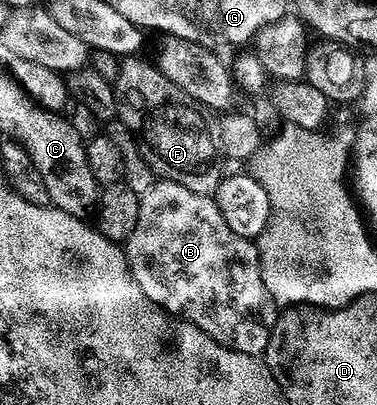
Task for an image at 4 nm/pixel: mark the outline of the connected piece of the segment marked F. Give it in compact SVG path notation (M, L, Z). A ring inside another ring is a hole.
M124 55L118 63L119 76L113 79L119 110L117 119L131 130L145 161L159 179L185 185L185 189L193 189L193 193L214 196L221 175L217 163L215 167L215 136L209 119L207 123L203 116L206 114L195 104L193 97L177 89L154 62L146 63L143 57Z

